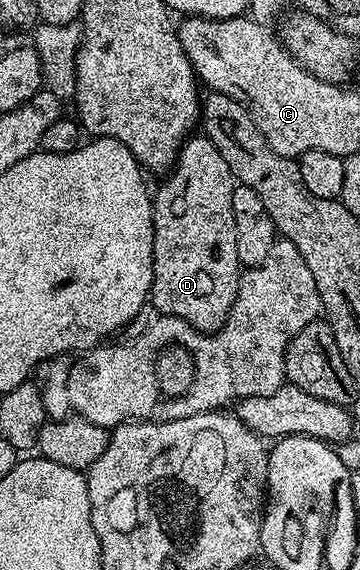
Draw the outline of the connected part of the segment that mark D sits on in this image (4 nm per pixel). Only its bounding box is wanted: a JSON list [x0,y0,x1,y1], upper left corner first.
[151,133,242,333]

